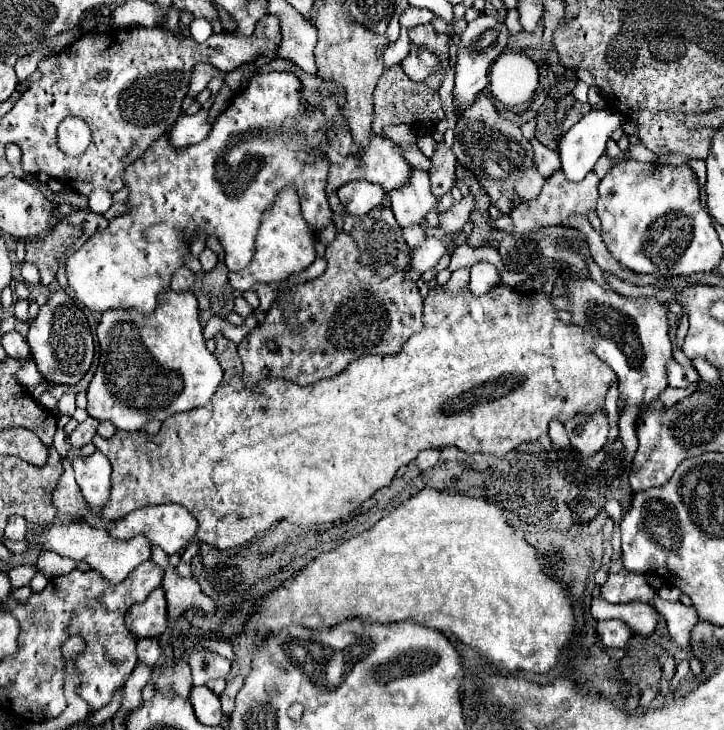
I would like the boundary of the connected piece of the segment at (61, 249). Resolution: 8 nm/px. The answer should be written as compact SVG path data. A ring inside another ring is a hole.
M61 220L43 240L27 242L25 260L39 268L41 284L47 286L47 284L53 282L55 270L57 270L57 264L59 264L57 258L61 258L67 252L67 248L71 248L81 234L83 232L77 226Z

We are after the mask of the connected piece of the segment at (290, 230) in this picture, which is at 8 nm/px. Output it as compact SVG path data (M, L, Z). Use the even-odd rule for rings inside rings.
M285 188L283 194L277 196L277 202L263 214L259 234L257 234L257 252L249 266L241 272L229 272L229 282L235 290L245 292L251 290L253 284L281 284L291 274L305 270L315 260L315 248L313 248L315 236L311 226L305 228L305 220L299 212L299 198L293 188Z

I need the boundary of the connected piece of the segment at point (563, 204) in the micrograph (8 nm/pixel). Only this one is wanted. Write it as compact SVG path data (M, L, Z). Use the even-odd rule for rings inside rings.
M561 170L551 174L545 184L541 194L535 200L521 202L519 206L513 208L511 220L513 220L513 232L511 234L524 234L535 232L541 227L555 226L567 222L569 218L587 218L589 212L595 212L595 202L597 202L597 184L599 178L595 172L589 172L585 180L581 182L569 182Z

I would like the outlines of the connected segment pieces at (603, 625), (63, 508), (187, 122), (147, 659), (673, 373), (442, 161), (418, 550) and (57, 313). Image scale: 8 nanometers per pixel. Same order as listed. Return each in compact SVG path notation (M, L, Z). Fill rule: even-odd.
M603 620L597 624L597 632L607 648L623 648L631 638L631 630L621 620Z
M64 462L63 476L59 478L57 488L53 490L53 506L59 510L59 514L65 514L67 518L77 518L81 520L85 516L85 512L93 512L93 508L89 506L89 502L85 502L70 464Z
M199 110L193 116L181 116L173 124L173 128L169 132L169 138L173 140L173 144L177 148L181 148L181 146L189 146L189 144L197 144L197 142L205 140L209 130L211 130L209 112Z
M147 638L147 640L139 640L137 642L137 656L141 662L155 666L155 662L161 656L161 642L157 638Z
M675 358L669 360L669 386L687 388L697 382L699 382L699 374L695 368L685 368Z
M441 142L437 148L437 154L431 160L433 160L433 168L429 170L431 190L437 198L441 198L443 194L449 192L455 180L455 154L445 142Z
M433 488L419 490L369 530L313 558L291 578L289 586L267 592L253 606L249 626L259 638L267 638L291 624L327 630L351 618L359 618L363 624L413 620L415 624L439 630L451 640L461 640L501 672L527 670L537 674L545 674L557 666L561 650L571 640L575 628L569 588L543 572L539 552L517 534L495 504Z
M63 290L49 296L47 304L41 306L37 318L33 318L27 342L31 346L31 356L37 362L39 372L45 376L49 384L77 384L93 362L93 336L87 316L79 308L79 304Z

